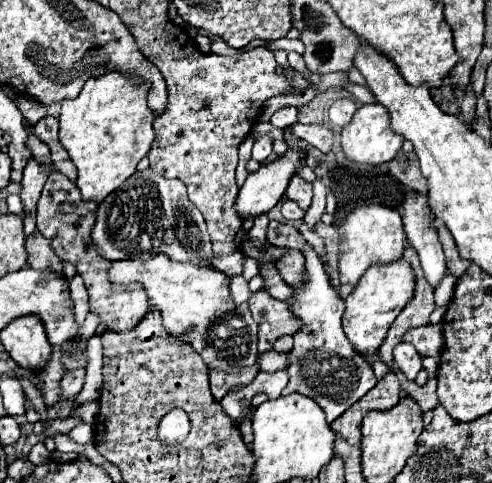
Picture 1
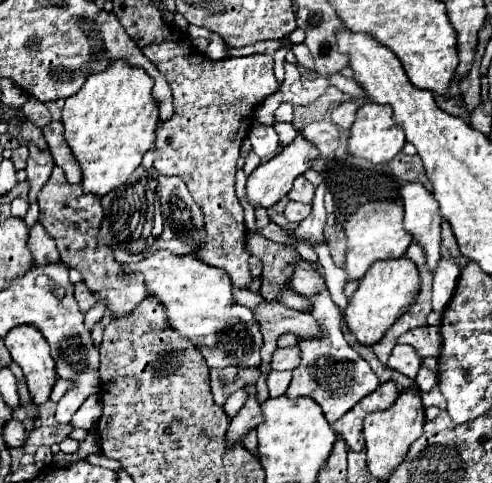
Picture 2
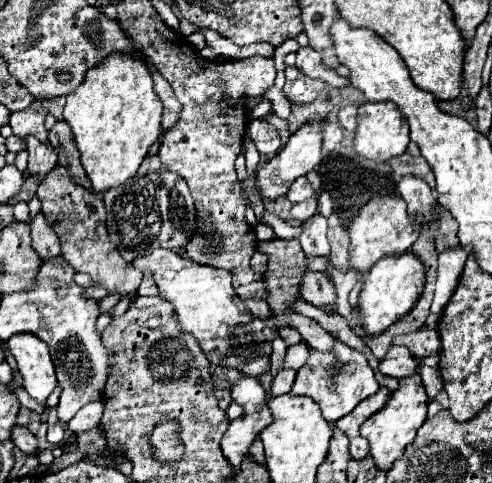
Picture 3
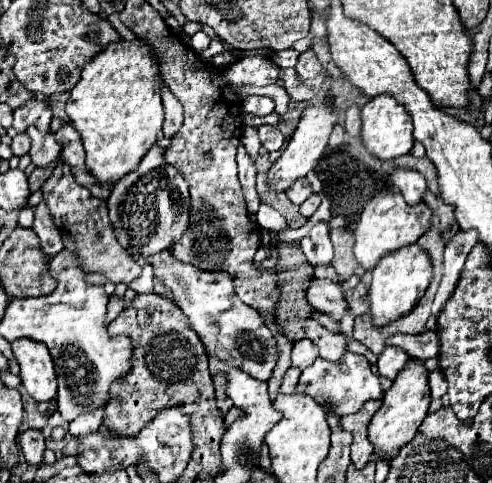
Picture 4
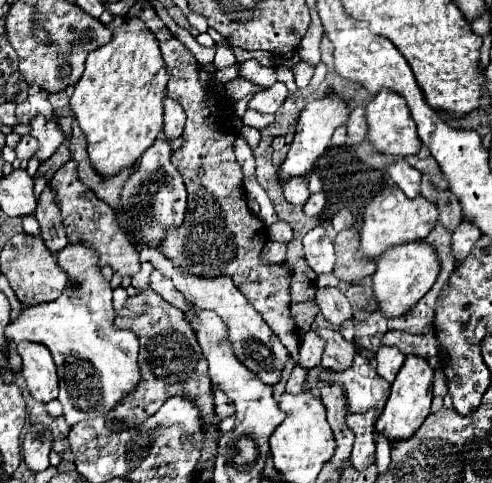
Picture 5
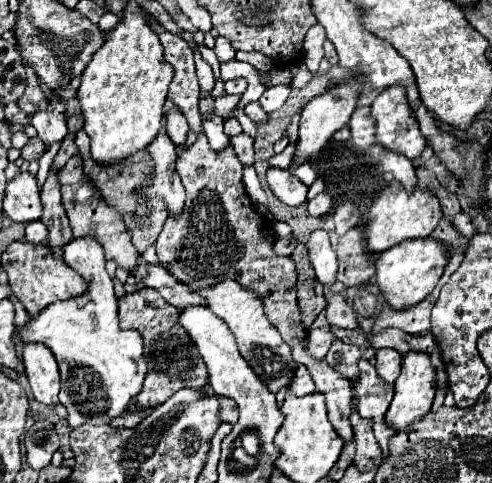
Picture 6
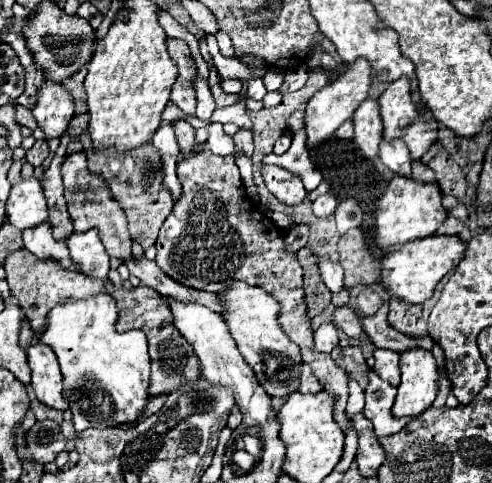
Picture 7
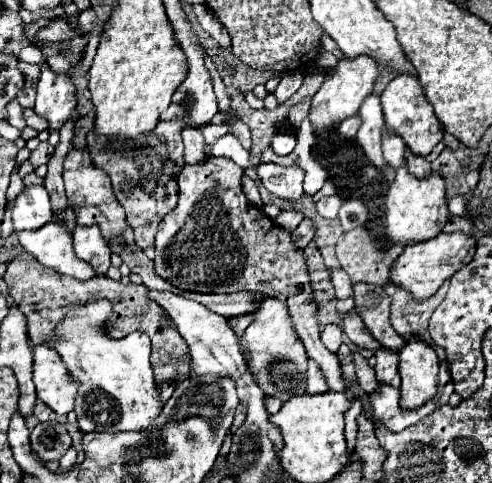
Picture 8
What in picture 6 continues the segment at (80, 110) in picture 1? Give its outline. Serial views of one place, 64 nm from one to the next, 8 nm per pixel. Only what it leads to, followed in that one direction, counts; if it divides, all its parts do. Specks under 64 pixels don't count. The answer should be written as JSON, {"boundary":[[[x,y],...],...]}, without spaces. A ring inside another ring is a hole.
{"boundary":[[[128,4],[124,18],[108,32],[104,46],[82,72],[76,94],[94,162],[114,166],[150,146],[164,128],[164,102],[172,76],[172,66],[164,60],[158,34],[148,26],[144,10]]]}

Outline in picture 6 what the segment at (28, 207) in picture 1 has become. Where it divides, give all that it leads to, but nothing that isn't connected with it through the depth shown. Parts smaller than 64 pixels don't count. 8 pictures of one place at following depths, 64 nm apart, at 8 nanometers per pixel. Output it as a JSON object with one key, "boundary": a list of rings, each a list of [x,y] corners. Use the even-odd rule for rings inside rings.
{"boundary":[[[48,92],[50,106],[46,110],[38,110],[30,116],[32,126],[38,130],[38,138],[50,148],[54,142],[62,142],[66,136],[66,114],[64,104],[54,96],[54,92]]]}

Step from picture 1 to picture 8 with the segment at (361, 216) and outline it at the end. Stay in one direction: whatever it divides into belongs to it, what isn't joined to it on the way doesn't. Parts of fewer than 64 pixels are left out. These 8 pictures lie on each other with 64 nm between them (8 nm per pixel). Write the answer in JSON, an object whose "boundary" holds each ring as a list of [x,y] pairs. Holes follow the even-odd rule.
{"boundary":[[[406,168],[396,170],[396,178],[390,184],[384,200],[384,236],[392,244],[414,244],[424,242],[440,234],[442,226],[450,220],[446,208],[446,194],[444,194],[444,180],[440,174],[432,174],[428,178],[414,178]]]}

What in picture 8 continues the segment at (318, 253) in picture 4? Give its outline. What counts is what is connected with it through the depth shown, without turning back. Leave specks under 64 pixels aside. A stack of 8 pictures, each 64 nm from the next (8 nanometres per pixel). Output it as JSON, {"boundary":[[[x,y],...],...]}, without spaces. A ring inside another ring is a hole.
{"boundary":[[[330,270],[330,280],[334,284],[334,290],[336,290],[336,298],[348,298],[352,296],[352,284],[346,276],[344,270]]]}

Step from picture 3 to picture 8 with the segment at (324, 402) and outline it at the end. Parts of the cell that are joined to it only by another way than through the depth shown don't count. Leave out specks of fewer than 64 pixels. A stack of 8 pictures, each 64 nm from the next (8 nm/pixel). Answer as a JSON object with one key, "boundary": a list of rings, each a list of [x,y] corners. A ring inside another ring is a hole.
{"boundary":[[[378,384],[378,388],[372,394],[368,394],[374,422],[390,432],[400,432],[400,430],[420,422],[432,410],[436,410],[438,396],[434,400],[430,400],[428,404],[424,404],[424,408],[418,408],[412,412],[402,412],[398,406],[398,398],[400,398],[398,394],[400,394],[400,390],[392,388],[390,384]]]}

